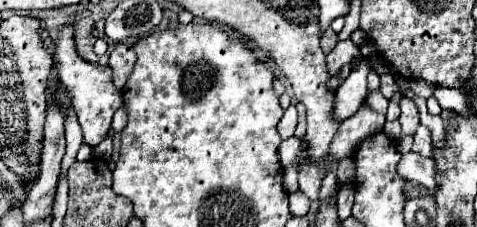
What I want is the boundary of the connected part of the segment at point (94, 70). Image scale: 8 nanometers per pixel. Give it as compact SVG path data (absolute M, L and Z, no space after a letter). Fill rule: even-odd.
M67 26L59 32L59 40L57 40L57 50L55 50L55 70L59 72L61 84L69 90L71 94L71 104L75 108L75 112L79 112L79 124L83 130L83 142L89 144L91 148L95 148L97 144L101 144L111 128L111 120L115 110L123 104L123 96L121 90L117 90L113 86L111 80L111 70L107 66L99 66L99 64L89 64L85 60L81 60L75 52L75 44L73 44L73 26Z

